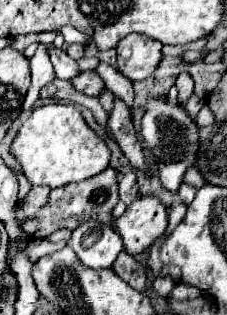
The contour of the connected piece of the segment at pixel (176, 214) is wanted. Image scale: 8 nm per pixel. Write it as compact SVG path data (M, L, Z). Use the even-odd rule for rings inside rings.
M174 204L172 208L170 208L170 218L168 218L168 228L166 228L166 232L164 232L164 236L170 236L172 234L172 230L182 222L182 218L184 218L184 214L186 214L186 206L184 204Z

